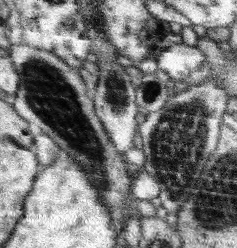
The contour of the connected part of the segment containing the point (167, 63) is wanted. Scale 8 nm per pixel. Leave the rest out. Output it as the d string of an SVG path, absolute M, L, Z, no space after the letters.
M183 42L167 47L155 58L158 69L163 70L176 82L189 76L190 72L197 71L202 62L206 60L202 50L199 50L196 46L187 46Z

